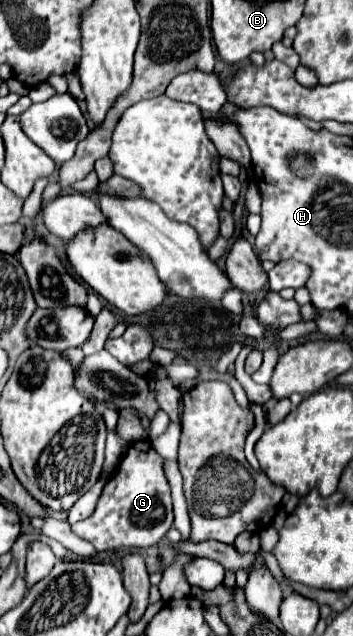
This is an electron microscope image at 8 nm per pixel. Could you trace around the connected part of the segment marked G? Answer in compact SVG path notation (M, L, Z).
M131 443L127 455L119 465L119 473L115 473L113 479L107 481L95 513L89 519L71 525L71 531L77 537L89 541L97 551L109 551L119 547L141 549L159 543L173 525L169 483L161 463L163 457L155 453L155 449L147 443L135 443L135 447Z

